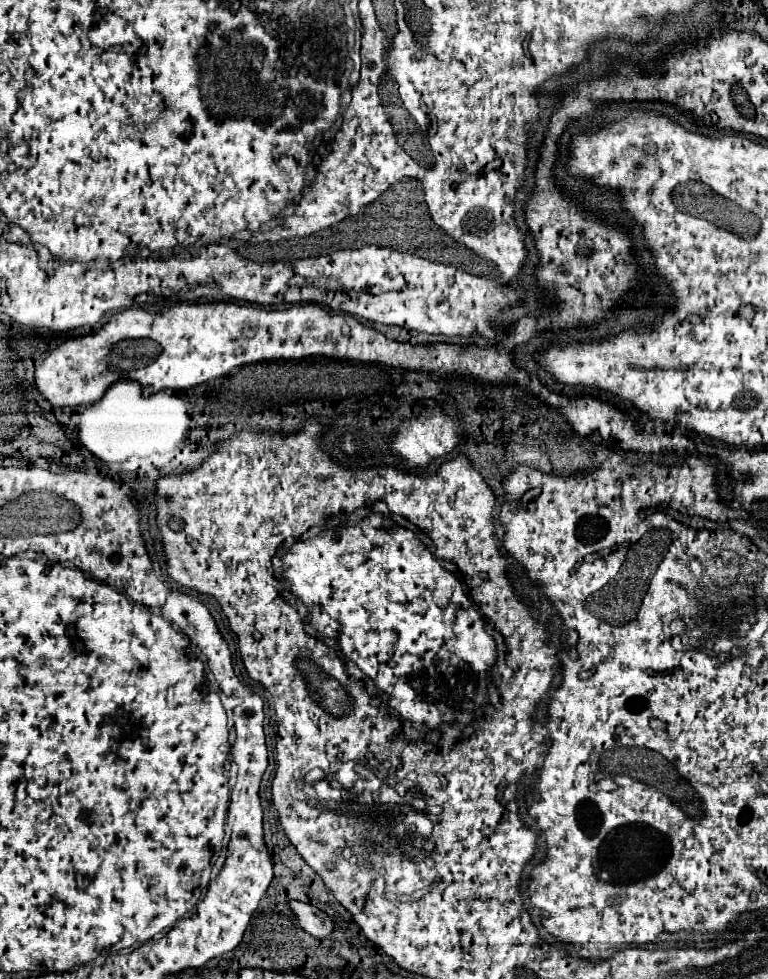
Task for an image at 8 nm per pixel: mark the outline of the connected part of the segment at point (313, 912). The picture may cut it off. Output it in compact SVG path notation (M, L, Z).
M289 901L289 907L295 913L295 917L299 919L301 929L307 931L309 935L323 939L333 931L333 921L329 919L329 915L325 915L321 909L313 907L311 903Z

